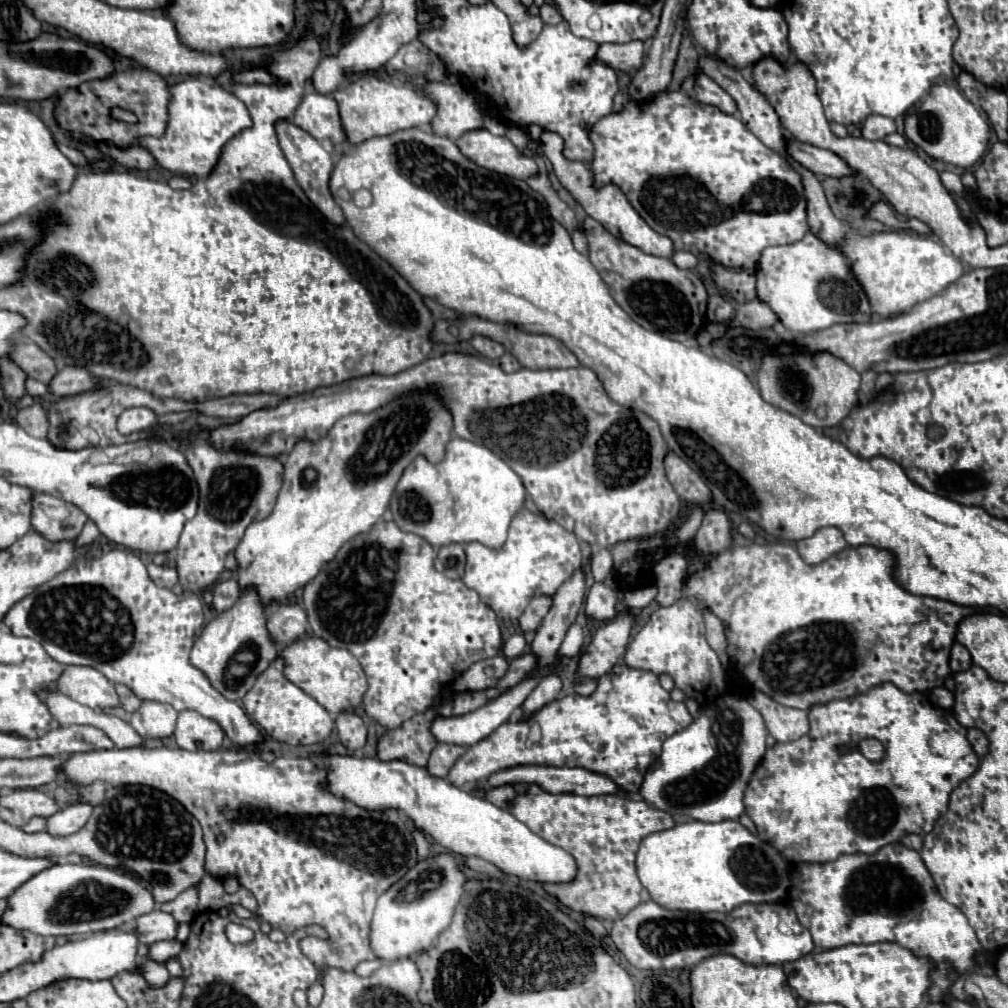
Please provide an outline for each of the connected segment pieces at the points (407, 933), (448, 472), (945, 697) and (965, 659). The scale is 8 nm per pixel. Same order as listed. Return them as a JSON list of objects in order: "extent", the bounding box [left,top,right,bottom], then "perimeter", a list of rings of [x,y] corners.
[{"extent":[370,854,466,962],"perimeter":[[[436,854],[418,860],[414,868],[378,898],[370,926],[370,944],[376,956],[392,962],[428,950],[438,934],[450,926],[454,908],[464,894],[464,884],[466,876],[452,854]]]},{"extent":[390,438,526,550],"perimeter":[[[452,438],[446,446],[446,456],[438,466],[430,464],[422,456],[414,458],[414,462],[404,470],[402,478],[396,484],[396,490],[390,500],[390,510],[392,510],[394,522],[402,530],[422,536],[434,548],[440,548],[452,542],[460,542],[460,544],[480,542],[496,550],[504,544],[510,520],[524,506],[524,498],[526,498],[526,490],[522,480],[500,456],[496,456],[492,450],[478,446],[470,440]]]},{"extent":[930,688,954,710],"perimeter":[[[934,688],[932,694],[930,694],[930,698],[932,698],[932,702],[936,706],[946,708],[946,710],[952,708],[952,704],[954,704],[954,694],[950,690],[946,690],[946,688]]]},{"extent":[950,642,972,674],"perimeter":[[[954,642],[952,654],[950,654],[950,668],[952,668],[952,672],[956,674],[956,672],[962,672],[962,670],[968,670],[970,666],[972,666],[970,652],[962,644]]]}]

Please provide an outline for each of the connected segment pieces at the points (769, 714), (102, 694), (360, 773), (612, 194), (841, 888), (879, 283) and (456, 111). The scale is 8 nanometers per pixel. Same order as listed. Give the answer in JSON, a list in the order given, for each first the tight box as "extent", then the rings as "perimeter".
[{"extent":[748,692,810,742],"perimeter":[[[762,692],[750,694],[748,702],[762,714],[768,732],[778,742],[798,740],[800,736],[808,734],[808,730],[810,730],[808,710],[796,710],[796,708],[782,706]]]},{"extent":[56,666,120,710],"perimeter":[[[64,666],[56,688],[72,700],[90,708],[98,706],[102,710],[108,710],[120,706],[114,684],[110,684],[102,672],[90,666]]]},{"extent":[320,754,576,884],"perimeter":[[[338,754],[320,756],[320,760],[328,766],[326,788],[332,794],[366,810],[402,808],[418,830],[428,832],[438,844],[454,854],[484,858],[506,874],[542,884],[572,882],[576,878],[576,862],[572,854],[534,834],[506,808],[494,806],[484,798],[450,786],[450,782],[430,776],[426,768],[418,768],[402,760],[380,762],[378,758]]]},{"extent":[540,132,674,258],"perimeter":[[[542,132],[540,136],[540,144],[542,144],[542,152],[546,154],[546,158],[552,162],[552,168],[554,168],[554,174],[558,176],[560,184],[574,196],[574,200],[584,208],[584,212],[588,216],[592,216],[594,220],[598,220],[606,230],[610,230],[610,234],[614,234],[616,238],[622,238],[624,242],[640,248],[642,252],[646,254],[654,254],[654,256],[664,256],[664,258],[672,258],[674,254],[674,244],[668,236],[664,234],[658,234],[654,232],[646,222],[644,218],[630,206],[626,194],[614,186],[614,184],[606,184],[602,188],[596,188],[594,186],[594,172],[590,170],[588,164],[584,162],[572,162],[572,160],[566,160],[564,154],[562,154],[562,138],[554,132]]]},{"extent":[790,842,982,1000],"perimeter":[[[900,842],[888,844],[876,854],[846,854],[826,864],[798,864],[792,872],[790,904],[802,926],[808,928],[818,948],[828,950],[846,944],[898,942],[918,956],[928,956],[934,962],[930,972],[932,986],[928,988],[930,1000],[944,1000],[952,978],[958,972],[974,970],[976,956],[982,952],[982,946],[962,910],[938,894],[938,888],[934,886],[934,880],[930,878],[930,872],[926,870],[920,854]]]},{"extent":[792,162,964,318],"perimeter":[[[792,162],[792,166],[800,172],[804,182],[808,202],[808,224],[812,234],[822,242],[834,246],[846,258],[850,272],[854,274],[854,278],[858,278],[858,282],[862,282],[862,288],[870,298],[872,310],[882,318],[902,314],[912,306],[916,306],[918,302],[924,302],[940,294],[948,284],[956,282],[964,274],[964,264],[956,256],[952,256],[938,240],[932,240],[928,236],[906,232],[862,234],[858,230],[848,230],[832,214],[816,176],[796,162]]]},{"extent":[422,82,484,140],"perimeter":[[[434,82],[434,86],[426,86],[422,94],[434,98],[434,104],[438,106],[436,116],[430,122],[434,134],[456,140],[464,132],[484,128],[482,112],[474,94],[464,90],[460,84]]]}]

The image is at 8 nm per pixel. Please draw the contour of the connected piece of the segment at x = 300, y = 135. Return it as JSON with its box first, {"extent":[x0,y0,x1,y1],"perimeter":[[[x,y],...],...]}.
{"extent":[276,122,344,226],"perimeter":[[[278,122],[276,124],[276,132],[278,132],[278,140],[280,140],[280,148],[288,160],[288,164],[292,166],[292,172],[296,176],[296,182],[302,186],[304,194],[310,198],[310,202],[324,214],[324,218],[328,222],[334,222],[336,226],[344,224],[344,214],[340,210],[340,206],[334,202],[330,190],[328,190],[328,180],[332,174],[332,156],[326,150],[324,144],[320,144],[318,140],[314,140],[308,132],[304,132],[302,128],[294,126],[292,122]]]}

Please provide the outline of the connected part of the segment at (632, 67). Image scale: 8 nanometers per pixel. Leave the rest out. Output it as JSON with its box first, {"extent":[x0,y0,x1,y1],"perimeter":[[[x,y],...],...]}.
{"extent":[596,40,644,74],"perimeter":[[[634,40],[626,44],[602,44],[596,60],[604,62],[616,70],[624,70],[628,74],[634,74],[644,64],[644,42]]]}

